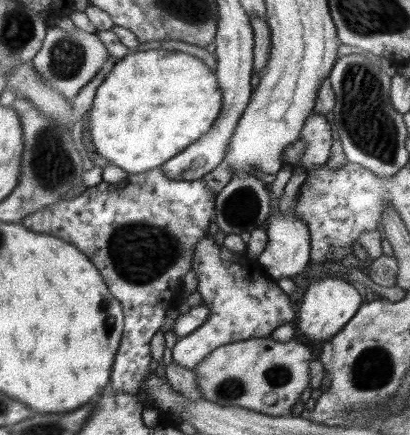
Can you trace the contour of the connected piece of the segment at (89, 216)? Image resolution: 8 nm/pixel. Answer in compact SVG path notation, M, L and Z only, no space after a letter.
M162 166L129 175L123 183L117 182L117 185L123 185L121 207L117 203L113 203L113 207L109 205L109 191L107 191L109 184L111 183L102 181L98 185L88 187L75 199L69 201L61 199L53 202L51 206L39 208L21 218L19 224L37 233L46 233L69 242L89 257L89 261L97 267L111 295L122 306L122 313L125 316L124 331L120 347L115 353L109 386L112 391L136 395L141 385L148 381L150 374L153 373L150 369L152 359L149 351L150 342L165 323L167 304L182 293L183 277L192 270L193 251L197 241L208 234L211 215L216 211L217 197L207 188L203 179L193 181L167 179Z

